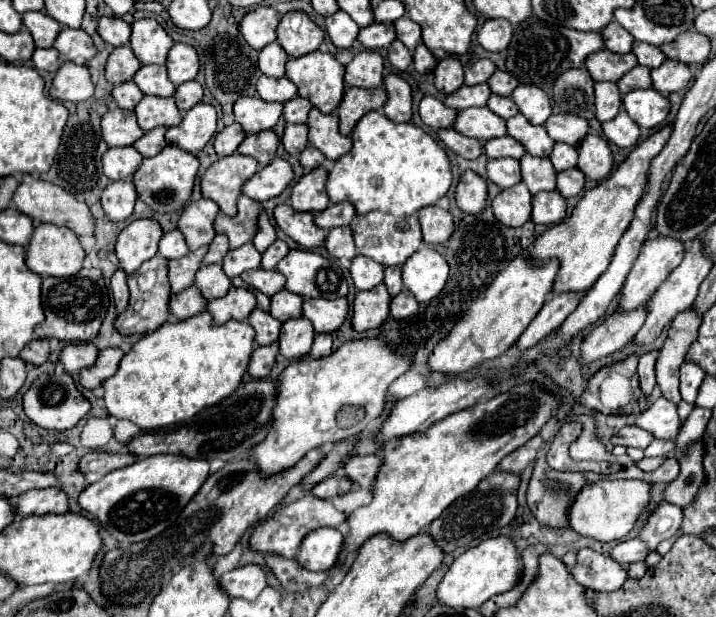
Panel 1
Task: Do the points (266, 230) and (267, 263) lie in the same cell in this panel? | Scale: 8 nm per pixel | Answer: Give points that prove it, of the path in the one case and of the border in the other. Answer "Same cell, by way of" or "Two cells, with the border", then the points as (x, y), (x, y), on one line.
Two cells, with the border (262, 254), (278, 239)

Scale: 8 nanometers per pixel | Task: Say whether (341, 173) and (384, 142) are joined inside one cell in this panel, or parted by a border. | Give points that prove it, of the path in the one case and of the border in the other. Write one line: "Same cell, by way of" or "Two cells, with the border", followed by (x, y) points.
Same cell, by way of (342, 174), (366, 169)

